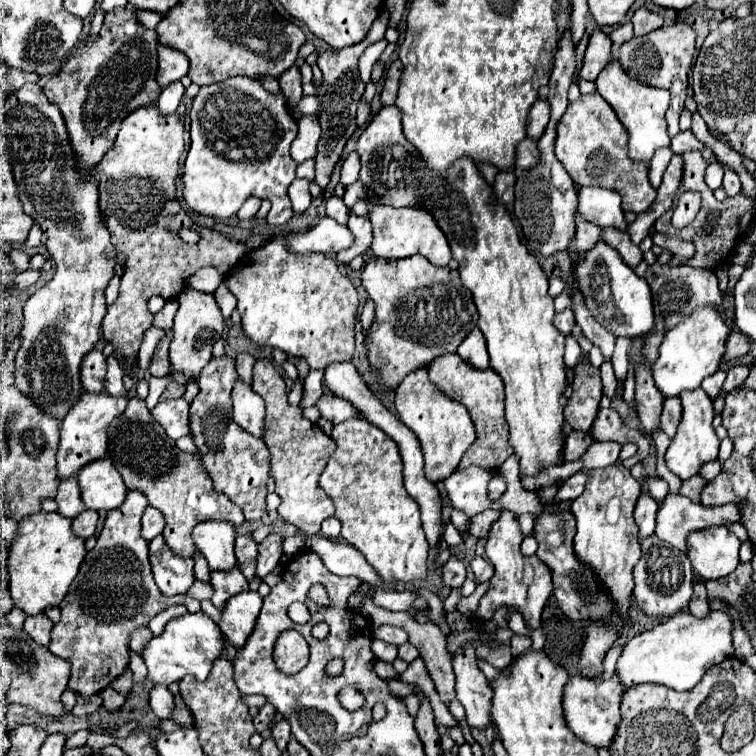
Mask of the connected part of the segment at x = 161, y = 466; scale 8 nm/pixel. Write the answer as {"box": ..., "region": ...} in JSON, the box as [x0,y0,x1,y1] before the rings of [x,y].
{"box":[107,397,245,557],"region":[[[131,397],[123,415],[111,423],[107,455],[121,473],[127,489],[143,491],[149,499],[149,505],[163,513],[167,521],[163,529],[165,543],[181,557],[193,557],[197,551],[191,539],[191,531],[199,521],[225,519],[235,523],[235,527],[245,521],[243,511],[231,503],[229,497],[215,493],[211,477],[207,477],[207,471],[201,467],[201,459],[177,449],[175,441],[167,437],[165,429],[155,425],[155,419],[151,417],[145,401],[139,397]]]}

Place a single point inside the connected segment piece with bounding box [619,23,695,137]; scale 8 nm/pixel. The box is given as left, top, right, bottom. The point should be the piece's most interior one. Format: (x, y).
(662, 59)

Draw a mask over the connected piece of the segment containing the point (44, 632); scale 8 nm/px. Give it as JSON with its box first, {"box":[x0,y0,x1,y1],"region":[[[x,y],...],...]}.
{"box":[25,613,51,645],"region":[[[39,613],[39,617],[27,617],[25,619],[25,633],[31,635],[39,645],[49,645],[49,637],[51,637],[51,619],[45,613]]]}

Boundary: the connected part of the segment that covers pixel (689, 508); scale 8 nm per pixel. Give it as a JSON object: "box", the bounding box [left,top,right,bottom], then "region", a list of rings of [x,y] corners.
{"box":[655,495,741,553],"region":[[[667,495],[665,503],[657,511],[655,535],[685,553],[687,551],[687,535],[691,531],[701,531],[701,529],[707,529],[707,527],[729,525],[729,523],[741,523],[741,503],[731,501],[723,507],[703,507],[701,503],[695,503],[695,501],[691,501],[683,495]]]}

